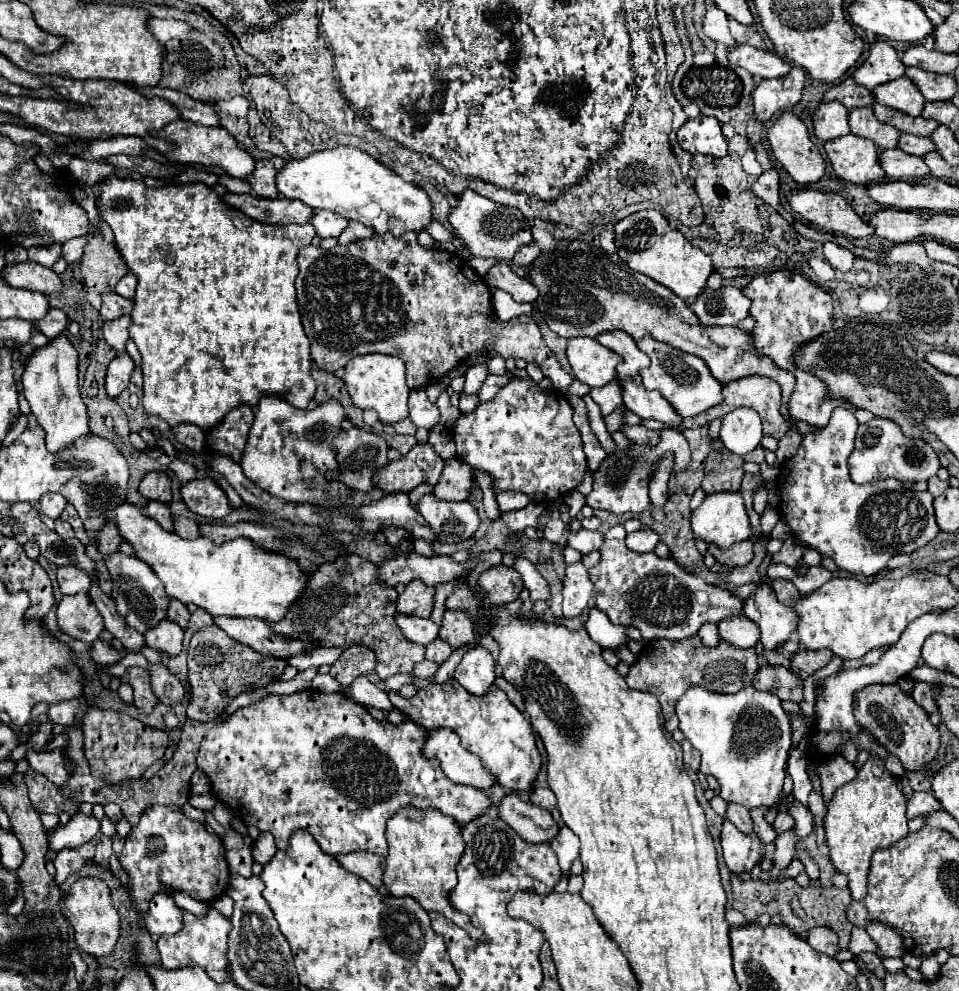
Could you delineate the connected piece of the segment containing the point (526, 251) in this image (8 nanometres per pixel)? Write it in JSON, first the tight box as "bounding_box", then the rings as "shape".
{"bounding_box":[512,243,540,267],"shape":[[[532,243],[530,247],[522,247],[522,249],[514,255],[512,261],[514,261],[518,267],[526,267],[526,265],[530,265],[538,255],[540,255],[540,249],[536,247],[536,243]]]}

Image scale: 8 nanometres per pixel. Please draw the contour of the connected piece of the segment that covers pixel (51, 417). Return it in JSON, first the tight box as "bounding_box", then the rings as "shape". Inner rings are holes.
{"bounding_box":[22,335,90,453],"shape":[[[60,335],[46,347],[40,347],[22,373],[24,397],[30,403],[32,415],[46,431],[46,449],[58,453],[74,445],[74,439],[82,439],[90,433],[86,405],[78,387],[78,353],[72,343]]]}

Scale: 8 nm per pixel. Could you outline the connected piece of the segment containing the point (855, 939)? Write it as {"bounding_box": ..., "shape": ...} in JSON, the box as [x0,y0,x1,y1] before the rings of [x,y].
{"bounding_box":[849,927,876,955],"shape":[[[854,927],[851,936],[849,948],[854,955],[858,955],[858,953],[862,953],[862,951],[876,951],[876,945],[872,943],[872,939],[868,937],[868,933],[866,933],[866,929],[862,929],[862,927]]]}

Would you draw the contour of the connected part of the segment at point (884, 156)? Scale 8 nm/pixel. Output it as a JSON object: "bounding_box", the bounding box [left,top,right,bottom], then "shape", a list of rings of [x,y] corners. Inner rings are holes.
{"bounding_box":[880,149,930,181],"shape":[[[900,149],[880,151],[880,165],[888,179],[900,179],[900,181],[922,179],[922,177],[928,177],[930,173],[922,157],[908,155]]]}

